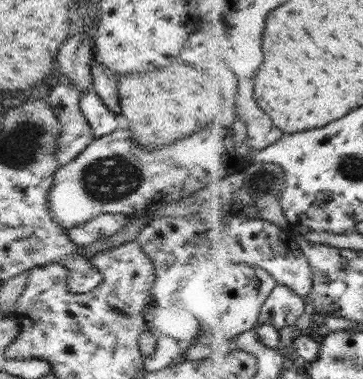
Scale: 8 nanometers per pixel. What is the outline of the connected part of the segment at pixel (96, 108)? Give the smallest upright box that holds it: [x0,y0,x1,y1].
[80,88,121,138]

